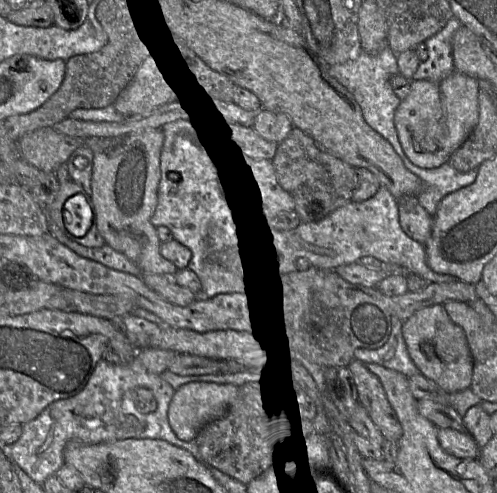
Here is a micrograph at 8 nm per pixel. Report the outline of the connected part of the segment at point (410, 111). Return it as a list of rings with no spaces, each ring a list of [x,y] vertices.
[[[454,71],[440,81],[411,80],[409,94],[397,107],[394,126],[411,164],[435,169],[446,163],[476,127],[479,119],[477,79]]]

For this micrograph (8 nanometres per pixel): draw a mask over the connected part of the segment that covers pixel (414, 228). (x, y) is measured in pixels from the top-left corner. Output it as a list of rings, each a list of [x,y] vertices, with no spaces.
[[[404,195],[396,201],[402,230],[410,238],[425,246],[431,236],[432,217],[415,195]]]

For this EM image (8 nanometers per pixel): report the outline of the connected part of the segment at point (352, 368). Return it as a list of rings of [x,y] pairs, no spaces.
[[[353,359],[347,368],[354,378],[358,391],[359,403],[365,407],[369,417],[372,419],[385,439],[399,442],[403,434],[403,429],[394,409],[387,399],[385,390],[379,378],[368,369],[366,364],[358,359]]]

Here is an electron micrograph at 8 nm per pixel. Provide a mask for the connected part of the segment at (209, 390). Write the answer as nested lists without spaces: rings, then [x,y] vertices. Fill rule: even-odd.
[[[190,382],[176,390],[170,402],[168,419],[176,436],[183,441],[193,441],[207,423],[223,417],[238,393],[238,386],[212,382]]]

